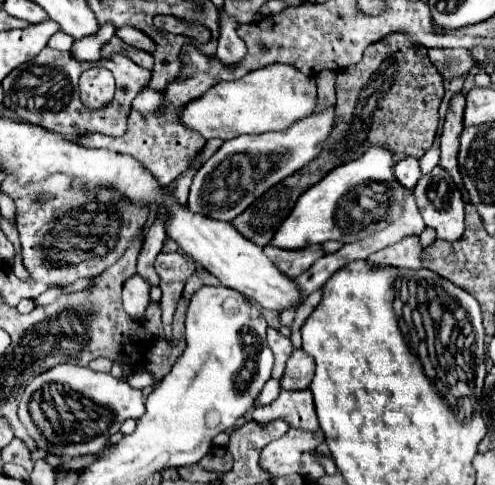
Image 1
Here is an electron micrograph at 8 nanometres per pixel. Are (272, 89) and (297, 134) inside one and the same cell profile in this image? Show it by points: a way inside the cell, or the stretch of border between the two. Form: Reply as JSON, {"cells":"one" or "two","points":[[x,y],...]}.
{"cells":"two","points":[[225,142],[242,135],[285,131],[289,129],[289,126],[300,121],[300,119],[312,116],[319,108]]}

